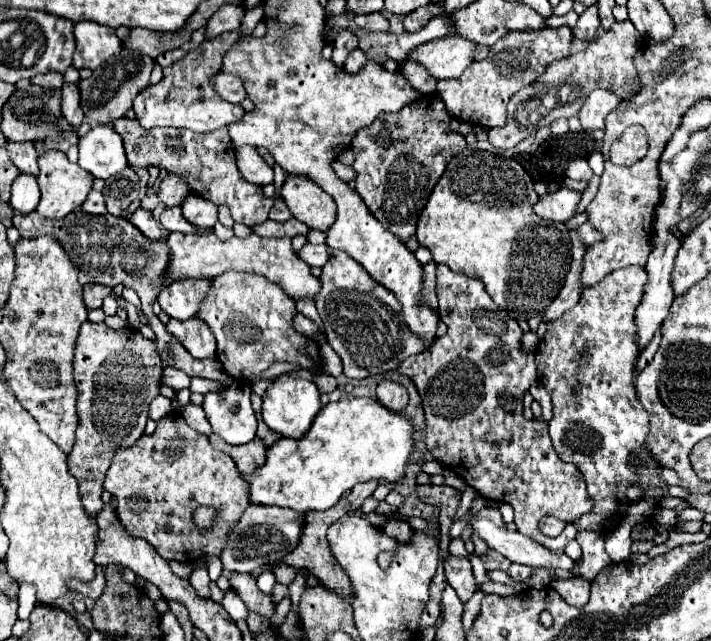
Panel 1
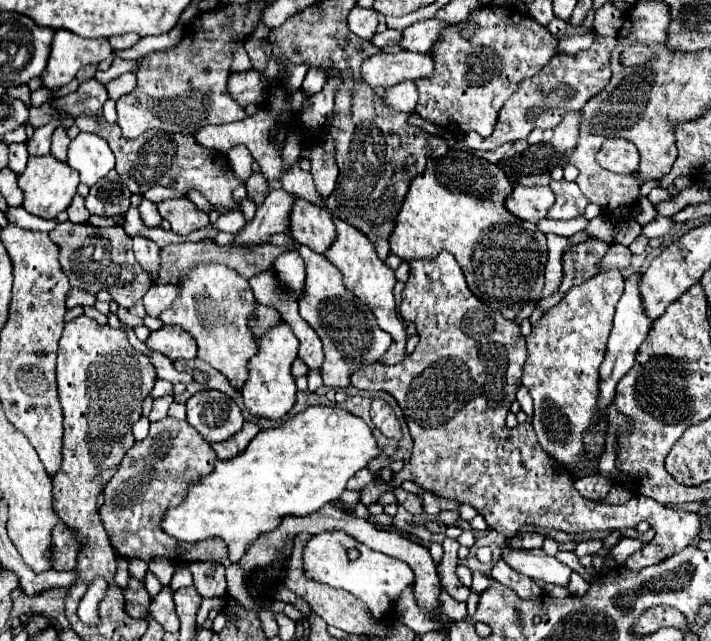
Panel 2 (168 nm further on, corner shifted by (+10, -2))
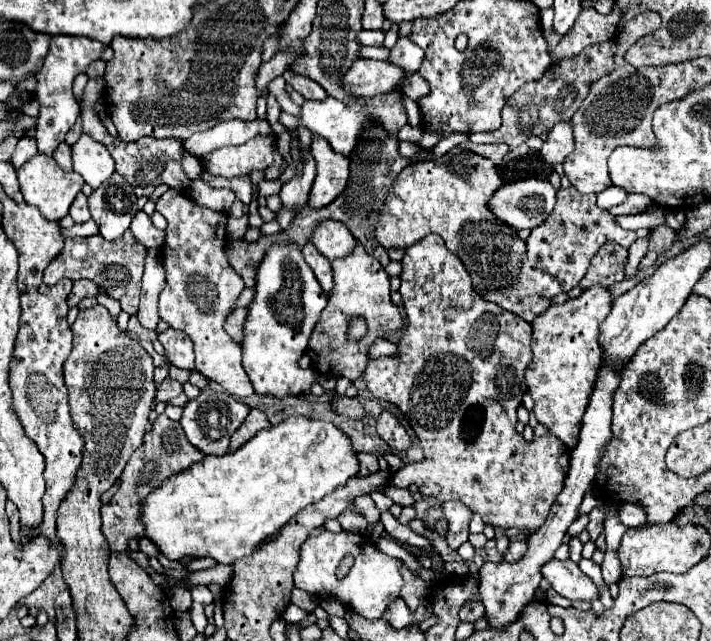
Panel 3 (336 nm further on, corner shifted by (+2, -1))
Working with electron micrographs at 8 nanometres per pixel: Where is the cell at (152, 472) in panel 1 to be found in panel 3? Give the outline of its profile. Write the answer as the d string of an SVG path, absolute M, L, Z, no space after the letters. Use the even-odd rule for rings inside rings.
M158 415L158 419L152 423L152 431L146 433L146 441L132 453L126 469L122 471L118 493L112 497L108 505L102 507L102 533L106 535L110 551L126 551L130 537L136 539L144 537L140 523L140 501L150 491L160 487L164 479L184 471L202 457L204 453L200 453L198 449L194 449L194 445L190 445L178 421L172 421L166 415Z

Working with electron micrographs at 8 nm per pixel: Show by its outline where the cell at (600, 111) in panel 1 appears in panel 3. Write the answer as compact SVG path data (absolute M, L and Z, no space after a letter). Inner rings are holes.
M560 121L550 129L540 149L540 157L546 165L554 167L554 165L560 165L572 149L574 149L574 139L572 139L570 121Z

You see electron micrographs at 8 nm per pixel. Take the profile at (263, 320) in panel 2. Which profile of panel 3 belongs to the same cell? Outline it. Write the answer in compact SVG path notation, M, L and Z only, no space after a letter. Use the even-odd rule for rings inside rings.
M246 307L232 309L230 317L226 317L226 325L224 325L224 329L226 329L226 333L228 333L234 341L238 341L238 343L240 343L242 337L244 337L244 331L242 331L244 321L246 321Z

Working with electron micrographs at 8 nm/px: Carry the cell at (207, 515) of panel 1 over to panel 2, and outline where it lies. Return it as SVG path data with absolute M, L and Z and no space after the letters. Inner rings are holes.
M308 406L304 412L288 418L282 426L260 432L248 444L246 452L230 460L218 460L214 472L210 472L196 486L192 486L188 498L180 506L174 506L166 512L162 530L184 542L200 542L212 536L220 536L228 544L228 560L236 564L246 552L248 544L254 542L262 532L278 526L278 522L286 514L314 514L324 504L338 500L342 490L346 490L348 480L380 454L382 450L370 426L360 416L336 406Z

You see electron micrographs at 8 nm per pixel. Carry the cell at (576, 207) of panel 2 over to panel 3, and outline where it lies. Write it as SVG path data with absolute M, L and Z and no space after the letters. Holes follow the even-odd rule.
M574 187L560 189L558 201L550 217L530 231L526 239L526 261L522 261L522 273L518 273L518 285L510 289L476 289L486 301L500 305L502 309L532 321L536 315L544 313L558 293L568 293L586 275L596 249L606 241L616 241L618 245L630 247L636 241L636 231L626 231L616 223L616 217L604 209L596 207L596 195L578 193Z

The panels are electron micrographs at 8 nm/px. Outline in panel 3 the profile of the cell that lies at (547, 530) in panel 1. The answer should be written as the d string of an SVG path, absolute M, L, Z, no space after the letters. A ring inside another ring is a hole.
M512 541L510 547L508 547L506 553L504 553L504 561L514 563L514 561L518 561L524 553L526 553L526 543L522 543L522 541Z

